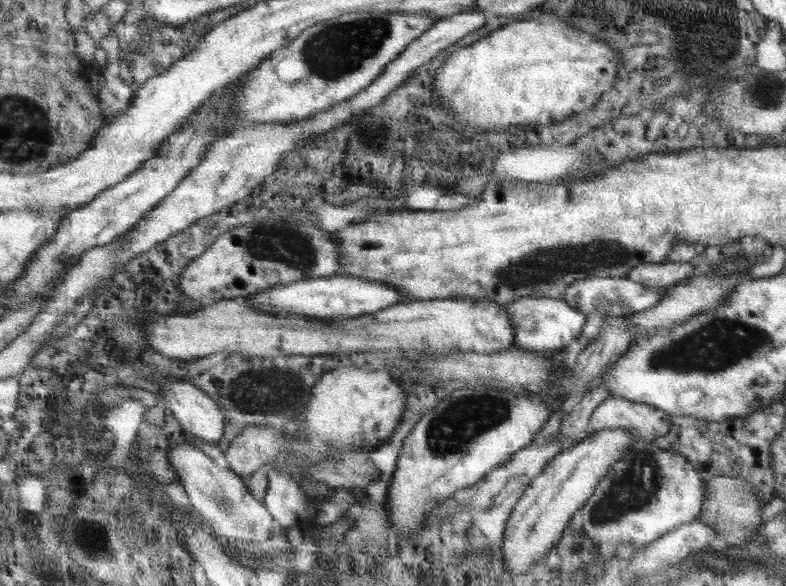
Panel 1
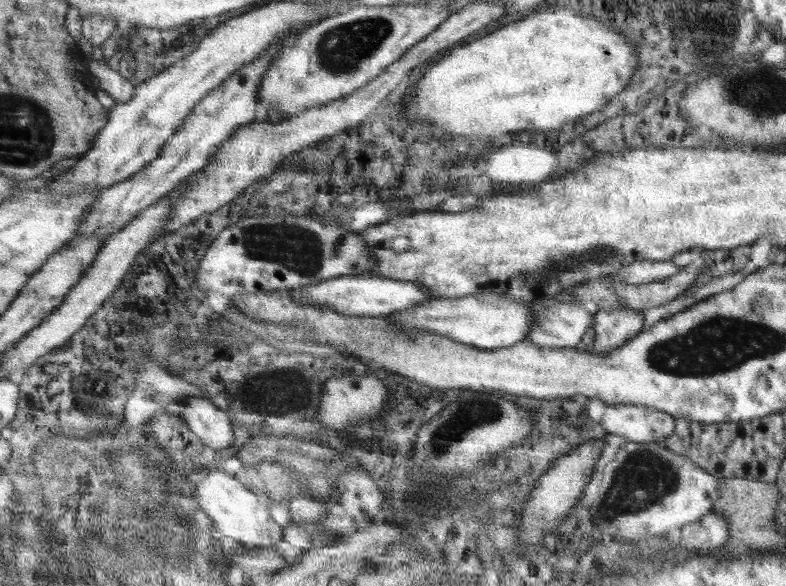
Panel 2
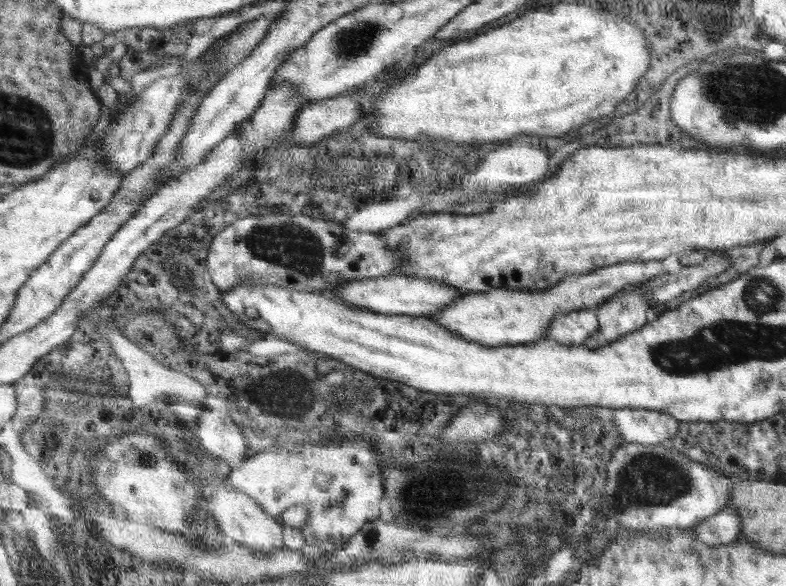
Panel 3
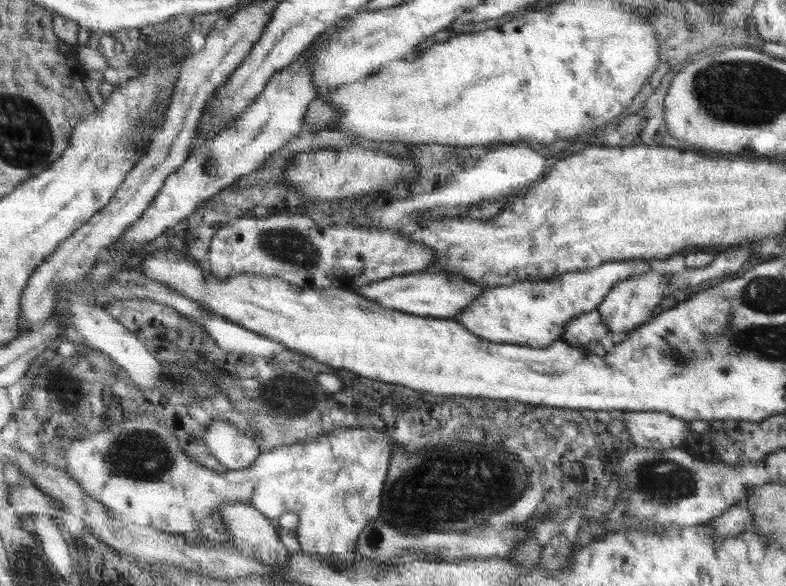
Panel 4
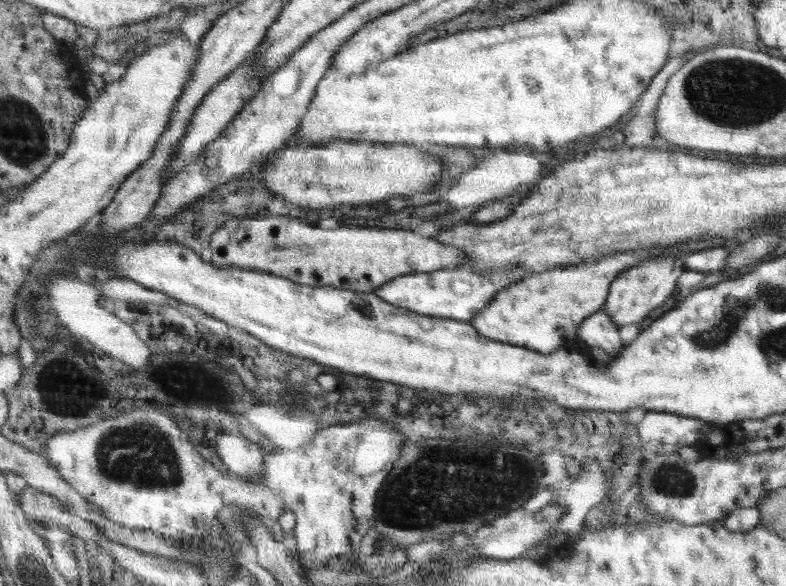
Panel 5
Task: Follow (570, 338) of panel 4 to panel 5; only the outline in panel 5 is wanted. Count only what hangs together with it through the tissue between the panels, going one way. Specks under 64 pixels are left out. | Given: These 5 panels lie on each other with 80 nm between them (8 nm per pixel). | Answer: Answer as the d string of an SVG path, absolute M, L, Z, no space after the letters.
M601 310L582 322L578 330L578 339L590 347L597 346L616 355L626 346L618 336L619 329L611 316Z

